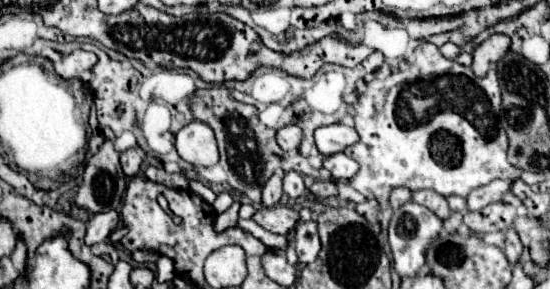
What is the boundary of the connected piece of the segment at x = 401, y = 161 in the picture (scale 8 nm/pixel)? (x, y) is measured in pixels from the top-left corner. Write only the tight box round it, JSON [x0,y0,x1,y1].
[345,41,521,207]

